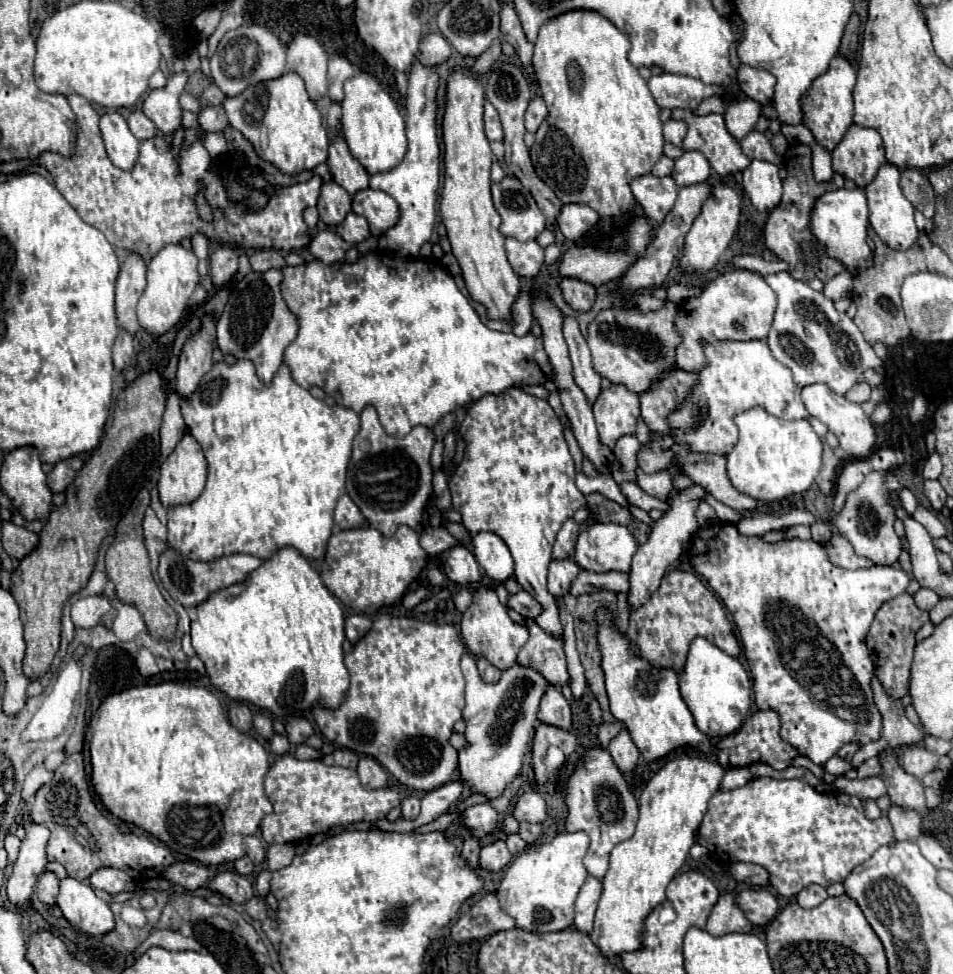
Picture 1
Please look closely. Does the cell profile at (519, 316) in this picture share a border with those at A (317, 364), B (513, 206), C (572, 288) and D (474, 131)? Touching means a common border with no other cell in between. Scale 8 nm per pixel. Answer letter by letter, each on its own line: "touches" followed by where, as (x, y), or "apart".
A: touches (520, 336)
B: apart
C: apart
D: touches (511, 307)

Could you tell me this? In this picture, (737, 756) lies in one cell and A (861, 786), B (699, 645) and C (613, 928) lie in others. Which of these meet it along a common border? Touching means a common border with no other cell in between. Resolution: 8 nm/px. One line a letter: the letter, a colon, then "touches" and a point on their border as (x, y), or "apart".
A: apart
B: touches (738, 728)
C: touches (721, 765)

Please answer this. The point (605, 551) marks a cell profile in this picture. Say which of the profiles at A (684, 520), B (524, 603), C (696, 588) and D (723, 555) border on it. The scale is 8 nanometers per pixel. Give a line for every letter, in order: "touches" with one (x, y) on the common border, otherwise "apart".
A: touches (632, 558)
B: apart
C: apart
D: apart

